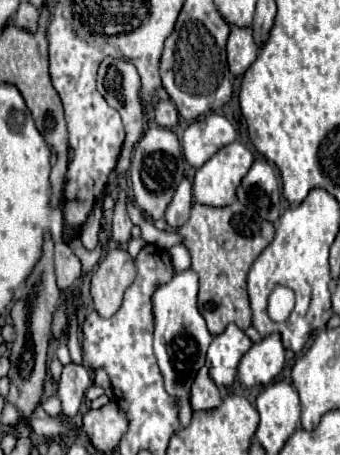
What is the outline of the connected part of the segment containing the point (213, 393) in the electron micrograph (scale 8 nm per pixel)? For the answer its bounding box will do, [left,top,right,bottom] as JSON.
[190,367,222,411]

